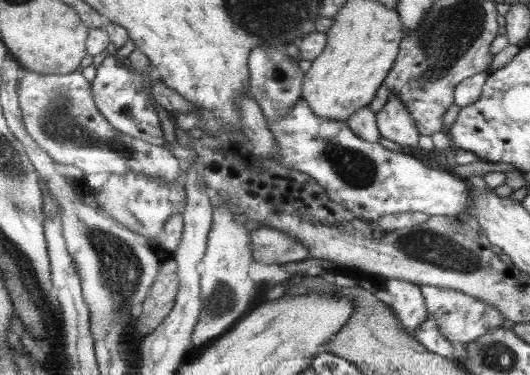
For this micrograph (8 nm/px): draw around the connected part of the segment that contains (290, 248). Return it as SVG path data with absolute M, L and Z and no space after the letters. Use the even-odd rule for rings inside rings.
M260 227L250 233L250 245L254 262L265 265L292 265L305 262L309 250L294 237L281 230Z

